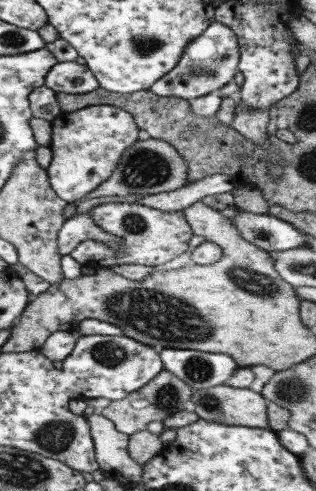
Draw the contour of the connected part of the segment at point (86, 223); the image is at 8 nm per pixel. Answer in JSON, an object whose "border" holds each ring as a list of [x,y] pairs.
{"border":[[[88,212],[74,213],[71,218],[65,218],[61,228],[57,231],[58,254],[60,254],[60,257],[69,255],[76,244],[85,239],[94,239],[94,241],[106,243],[114,251],[120,247],[120,238],[107,234],[98,226],[95,226]]]}

